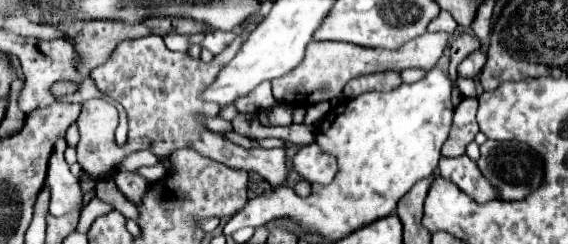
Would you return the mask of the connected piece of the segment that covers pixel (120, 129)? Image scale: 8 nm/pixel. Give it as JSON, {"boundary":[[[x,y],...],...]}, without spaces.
{"boundary":[[[114,103],[114,107],[116,107],[118,113],[120,113],[120,123],[118,123],[118,127],[116,127],[116,143],[118,143],[118,145],[124,145],[124,143],[126,143],[126,135],[128,135],[126,111],[124,111],[124,107],[120,107],[118,103]]]}

